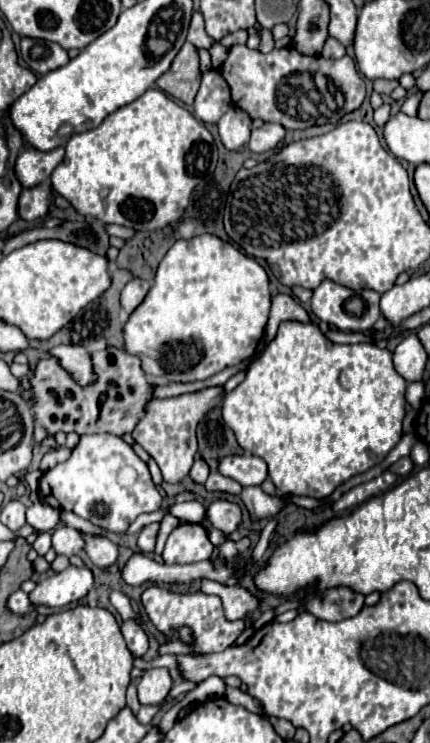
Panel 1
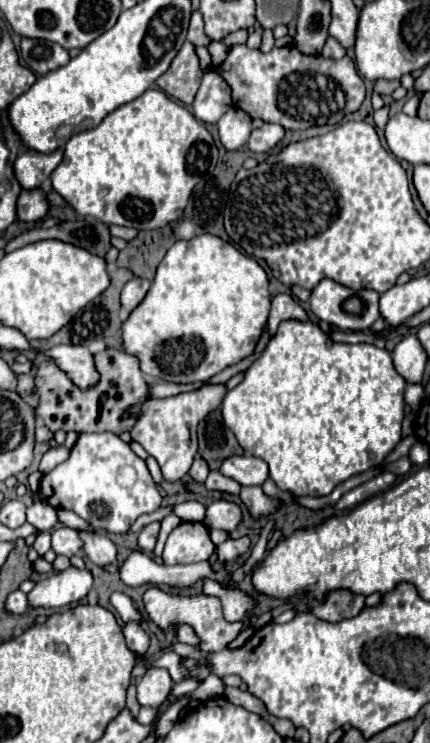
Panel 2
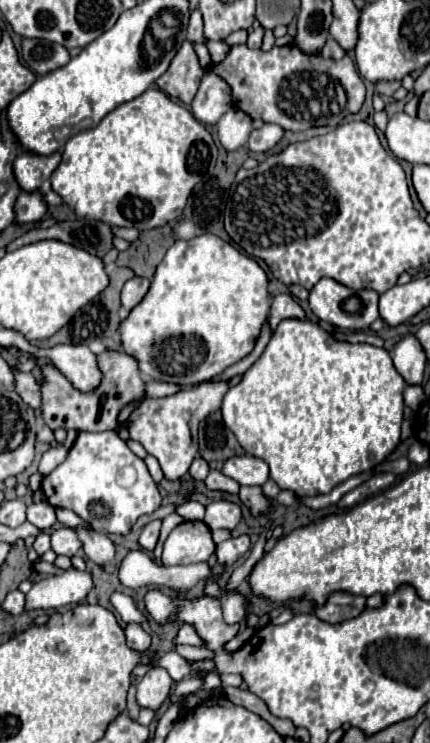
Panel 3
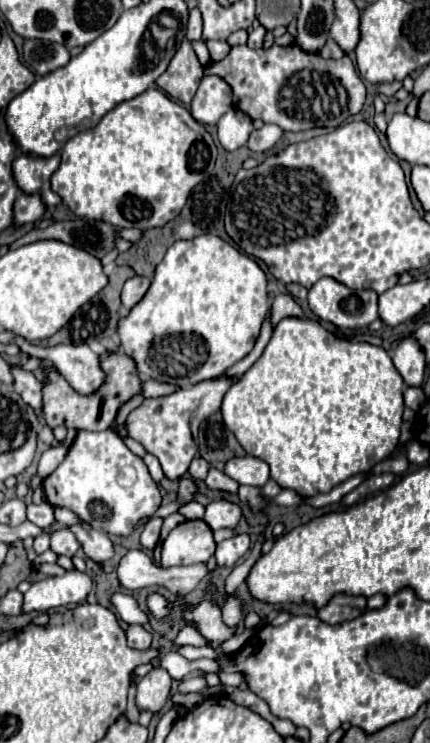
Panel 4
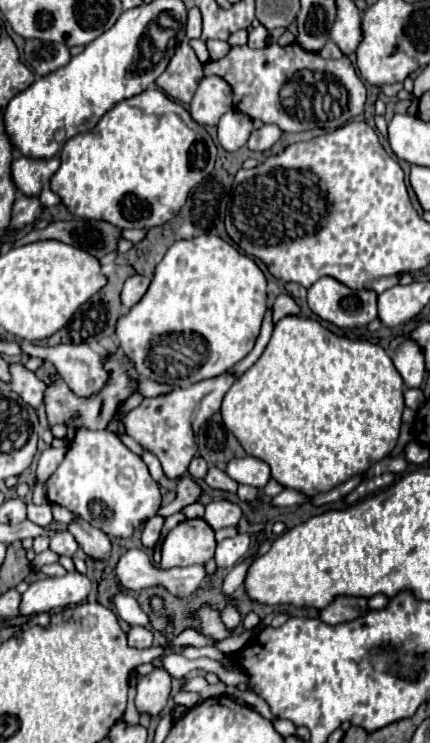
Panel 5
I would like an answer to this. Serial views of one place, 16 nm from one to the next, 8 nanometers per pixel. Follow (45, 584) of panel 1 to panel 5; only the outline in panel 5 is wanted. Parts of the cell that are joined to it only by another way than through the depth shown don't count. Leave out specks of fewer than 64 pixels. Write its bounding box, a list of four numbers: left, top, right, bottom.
[18,572,91,616]

